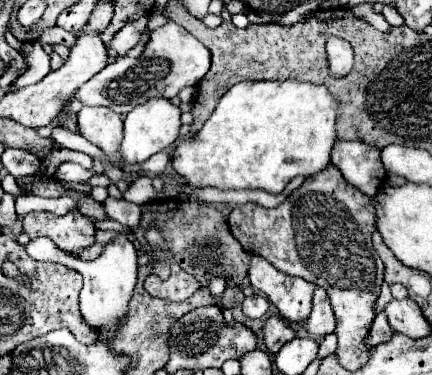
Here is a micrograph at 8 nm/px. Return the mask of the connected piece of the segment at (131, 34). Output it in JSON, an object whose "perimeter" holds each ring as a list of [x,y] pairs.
{"perimeter":[[[140,18],[140,20],[136,20],[136,22],[124,24],[124,26],[114,34],[114,38],[110,40],[110,44],[106,46],[108,56],[118,58],[118,56],[124,56],[130,48],[134,48],[134,46],[138,44],[138,40],[140,40],[142,30],[146,28],[146,22],[148,22],[146,18]]]}

